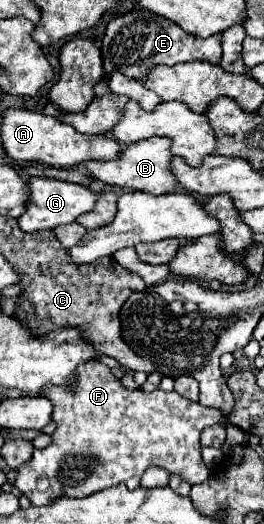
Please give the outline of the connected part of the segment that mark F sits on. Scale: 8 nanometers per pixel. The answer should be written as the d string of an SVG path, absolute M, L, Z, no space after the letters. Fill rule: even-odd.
M97 360L75 368L71 378L75 380L75 386L63 388L49 384L41 392L41 396L53 402L51 420L57 422L57 428L51 434L51 444L33 450L29 466L25 464L19 468L19 490L31 500L31 504L45 506L59 496L83 498L117 484L127 484L127 488L133 490L139 486L141 474L149 466L165 468L189 484L201 484L211 476L211 470L201 458L199 434L203 428L217 424L221 412L191 402L175 390L131 392L105 364ZM103 422L109 422L111 430L107 430L107 424ZM87 426L91 426L89 434ZM81 462L87 466L85 472L77 468L83 466Z

